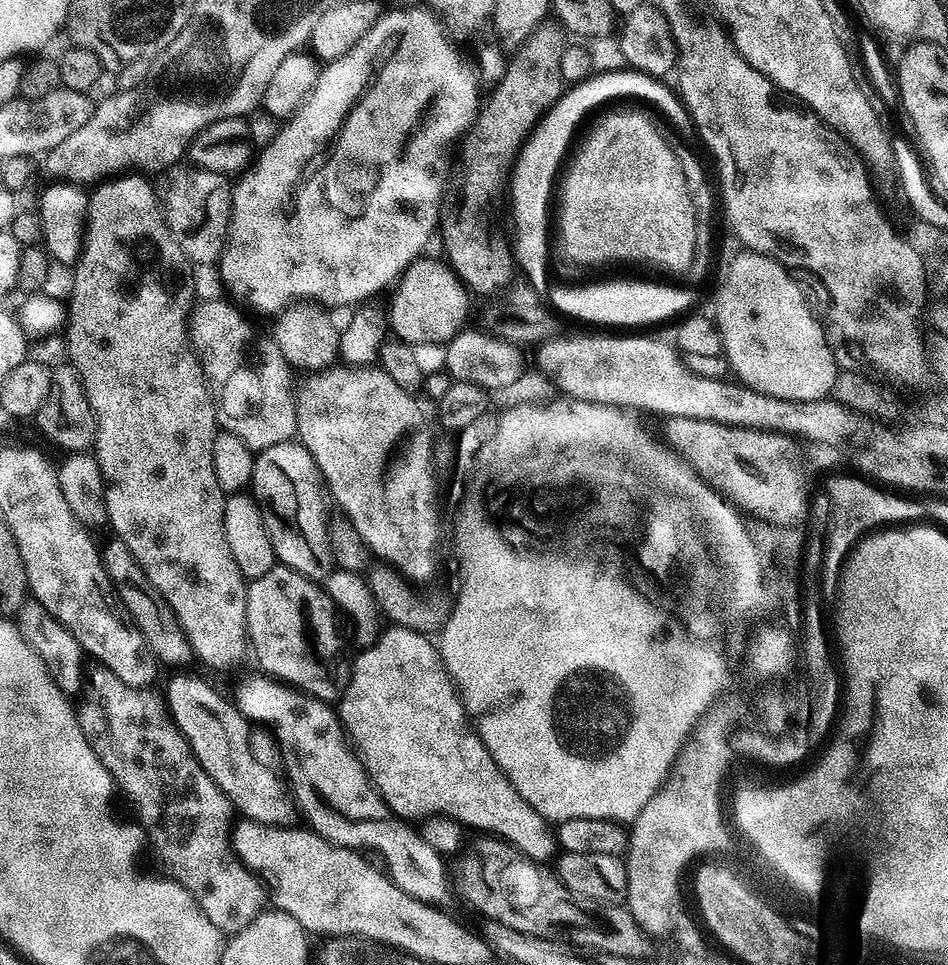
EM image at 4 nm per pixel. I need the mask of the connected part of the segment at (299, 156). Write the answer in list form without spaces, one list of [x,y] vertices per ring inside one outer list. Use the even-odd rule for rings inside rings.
[[[424,6],[396,8],[393,12],[385,11],[380,15],[366,30],[366,34],[362,34],[362,38],[358,38],[358,42],[354,42],[354,46],[346,50],[346,54],[342,54],[342,58],[329,60],[321,67],[318,82],[314,82],[314,90],[310,90],[303,106],[279,125],[280,133],[261,152],[259,149],[250,166],[243,169],[239,177],[241,180],[235,181],[228,240],[224,243],[224,252],[218,261],[220,280],[228,287],[227,295],[233,301],[239,302],[245,309],[253,308],[256,312],[272,312],[271,314],[279,314],[289,304],[299,300],[315,302],[325,309],[333,310],[332,308],[344,308],[347,304],[356,306],[361,302],[371,301],[368,299],[375,292],[382,291],[387,284],[392,286],[399,281],[402,273],[423,253],[420,251],[437,231],[440,199],[450,175],[448,147],[452,143],[453,147],[475,122],[476,113],[482,103],[481,81],[478,79],[477,69],[473,61],[471,64],[464,60],[462,53],[456,52],[455,46],[457,47],[435,12]]]

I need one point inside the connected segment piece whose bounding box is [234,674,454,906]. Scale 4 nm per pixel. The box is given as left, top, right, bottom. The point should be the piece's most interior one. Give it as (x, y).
(329, 787)

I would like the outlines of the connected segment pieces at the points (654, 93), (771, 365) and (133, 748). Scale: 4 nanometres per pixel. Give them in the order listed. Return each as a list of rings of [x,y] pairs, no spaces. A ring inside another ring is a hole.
[[[629,68],[593,73],[587,79],[571,85],[532,129],[516,156],[508,187],[508,207],[510,206],[516,230],[513,261],[517,269],[524,272],[529,285],[537,285],[540,281],[543,283],[546,278],[550,248],[547,212],[552,182],[568,144],[584,115],[610,100],[638,98],[652,104],[655,111],[667,113],[670,126],[681,135],[686,136],[686,133],[691,133],[694,125],[688,109],[684,107],[679,95],[673,89],[671,91],[664,83],[666,82],[657,77]]]
[[[760,252],[756,256],[741,256],[720,290],[719,303],[714,307],[714,323],[720,332],[720,341],[724,343],[724,357],[728,359],[729,369],[739,383],[783,400],[827,399],[838,375],[838,360],[799,282],[791,275],[795,276],[785,265]]]
[[[96,666],[93,669],[86,676],[86,687],[82,692],[84,701],[78,704],[82,734],[86,734],[86,742],[90,742],[102,766],[110,770],[115,787],[119,791],[121,788],[132,799],[147,843],[164,863],[163,871],[196,899],[206,918],[210,918],[221,933],[231,934],[250,926],[258,913],[265,911],[266,889],[263,880],[253,874],[232,850],[228,818],[233,817],[234,809],[226,794],[222,794],[210,774],[202,770],[198,758],[194,758],[186,738],[176,729],[161,693],[159,696],[152,692],[156,690],[151,687],[126,686],[126,682],[109,668]]]

